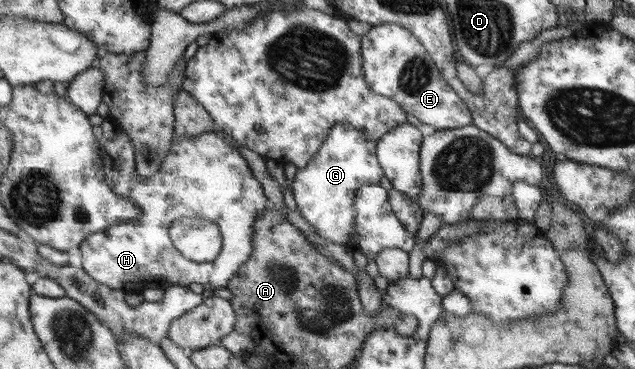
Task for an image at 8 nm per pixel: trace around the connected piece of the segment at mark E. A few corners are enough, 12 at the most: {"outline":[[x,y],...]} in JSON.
{"outline":[[371,26],[364,80],[435,130],[473,123],[410,30]]}

